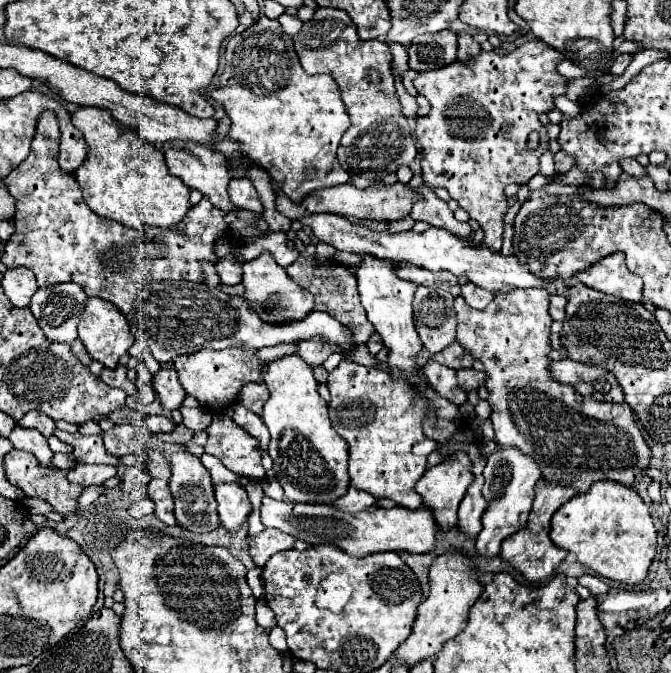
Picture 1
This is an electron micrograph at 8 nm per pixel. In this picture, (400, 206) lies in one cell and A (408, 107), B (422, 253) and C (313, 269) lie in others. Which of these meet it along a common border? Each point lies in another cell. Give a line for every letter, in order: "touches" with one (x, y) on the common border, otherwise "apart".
A: apart
B: touches (325, 212)
C: apart

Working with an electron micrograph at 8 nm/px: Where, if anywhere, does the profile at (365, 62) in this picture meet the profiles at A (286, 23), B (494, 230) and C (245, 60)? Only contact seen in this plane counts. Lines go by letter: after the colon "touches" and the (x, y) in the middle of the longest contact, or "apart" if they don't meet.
A: touches (299, 31)
B: touches (415, 137)
C: touches (340, 97)

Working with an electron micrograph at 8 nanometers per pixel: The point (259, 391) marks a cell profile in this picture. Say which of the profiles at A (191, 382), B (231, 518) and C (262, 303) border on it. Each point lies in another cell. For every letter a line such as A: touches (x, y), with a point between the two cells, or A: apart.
A: touches (244, 386)
B: apart
C: apart

